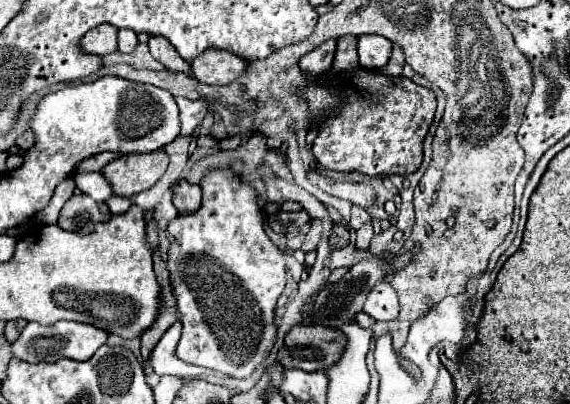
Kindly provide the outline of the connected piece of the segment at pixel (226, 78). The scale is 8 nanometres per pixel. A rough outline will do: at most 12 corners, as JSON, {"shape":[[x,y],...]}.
{"shape":[[204,51],[190,61],[200,83],[228,85],[244,73],[246,59]]}

